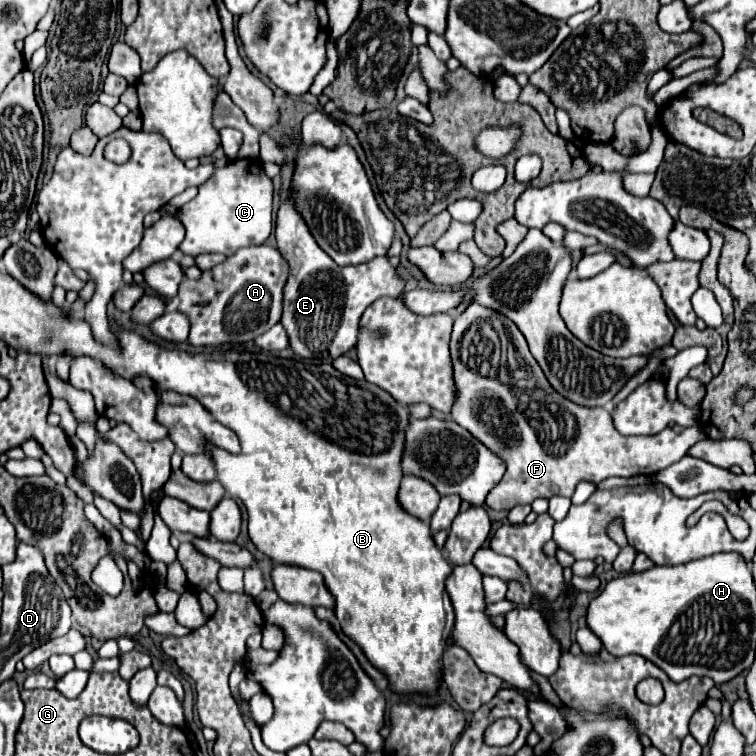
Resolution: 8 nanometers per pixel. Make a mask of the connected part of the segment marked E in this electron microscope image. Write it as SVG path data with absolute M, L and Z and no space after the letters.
M292 190L290 194L282 200L278 208L278 218L276 218L276 242L278 250L284 252L284 258L290 264L290 276L284 286L284 314L282 314L282 326L288 332L290 338L290 348L302 356L302 358L324 358L324 360L334 360L340 354L346 354L348 350L356 348L358 344L358 334L360 334L360 318L364 310L378 298L382 296L398 296L404 290L404 280L396 272L396 268L388 262L386 256L364 262L360 266L346 266L340 268L338 264L328 258L328 254L312 240L312 234L308 232L308 226L304 224L304 218L300 212L296 212L296 204L292 200Z

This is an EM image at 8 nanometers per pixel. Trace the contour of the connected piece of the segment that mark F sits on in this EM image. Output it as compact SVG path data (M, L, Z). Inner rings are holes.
M470 304L454 320L452 328L450 352L454 382L458 386L452 418L508 464L504 478L486 498L492 510L510 510L516 504L532 504L536 498L570 498L580 480L600 484L610 476L658 474L684 458L688 448L706 438L698 424L685 428L680 434L668 427L656 436L622 436L616 432L606 408L584 408L556 394L528 348L524 348L524 344L520 348L524 340L520 334L512 320L480 304ZM502 334L510 334L510 340L504 348L504 356L498 356L492 344L502 344ZM508 346L516 350L516 354L510 354L518 356L516 360L508 360ZM482 400L496 400L498 416L484 420Z

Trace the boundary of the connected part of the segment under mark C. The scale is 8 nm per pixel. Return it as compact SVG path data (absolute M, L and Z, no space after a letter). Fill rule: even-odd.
M236 158L218 168L212 178L198 186L198 196L184 204L176 216L186 228L180 250L190 256L204 252L220 252L232 256L238 248L264 244L272 232L272 180L262 170L262 160Z

